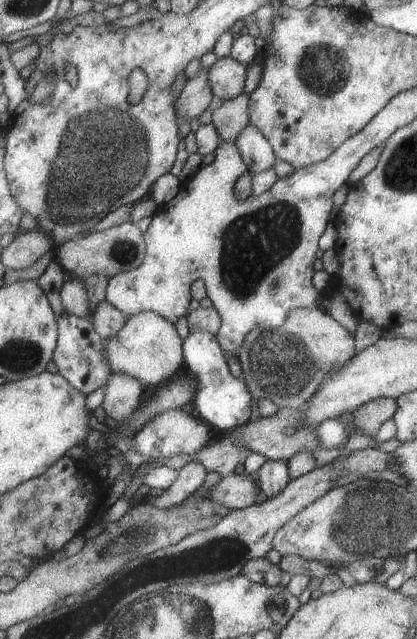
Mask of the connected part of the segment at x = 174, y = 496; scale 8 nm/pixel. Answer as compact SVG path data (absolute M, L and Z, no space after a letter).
M194 459L189 465L180 468L180 478L168 490L164 490L162 495L156 497L149 495L149 503L162 509L178 505L192 496L203 485L209 474L206 465Z

